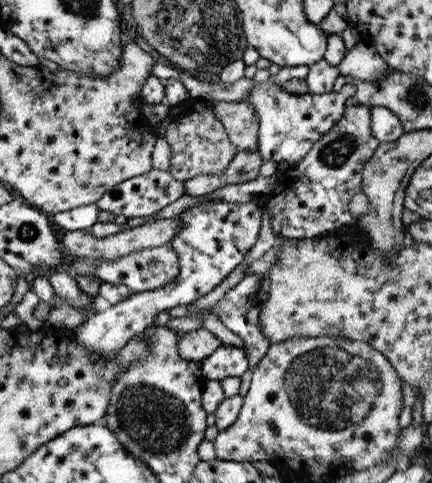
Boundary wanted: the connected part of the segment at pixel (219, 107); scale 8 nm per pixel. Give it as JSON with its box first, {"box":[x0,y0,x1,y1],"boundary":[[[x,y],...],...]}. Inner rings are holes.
{"box":[208,101,257,150],"boundary":[[[244,101],[208,102],[215,119],[225,128],[227,137],[237,150],[255,150],[257,143],[257,117],[255,109]]]}

